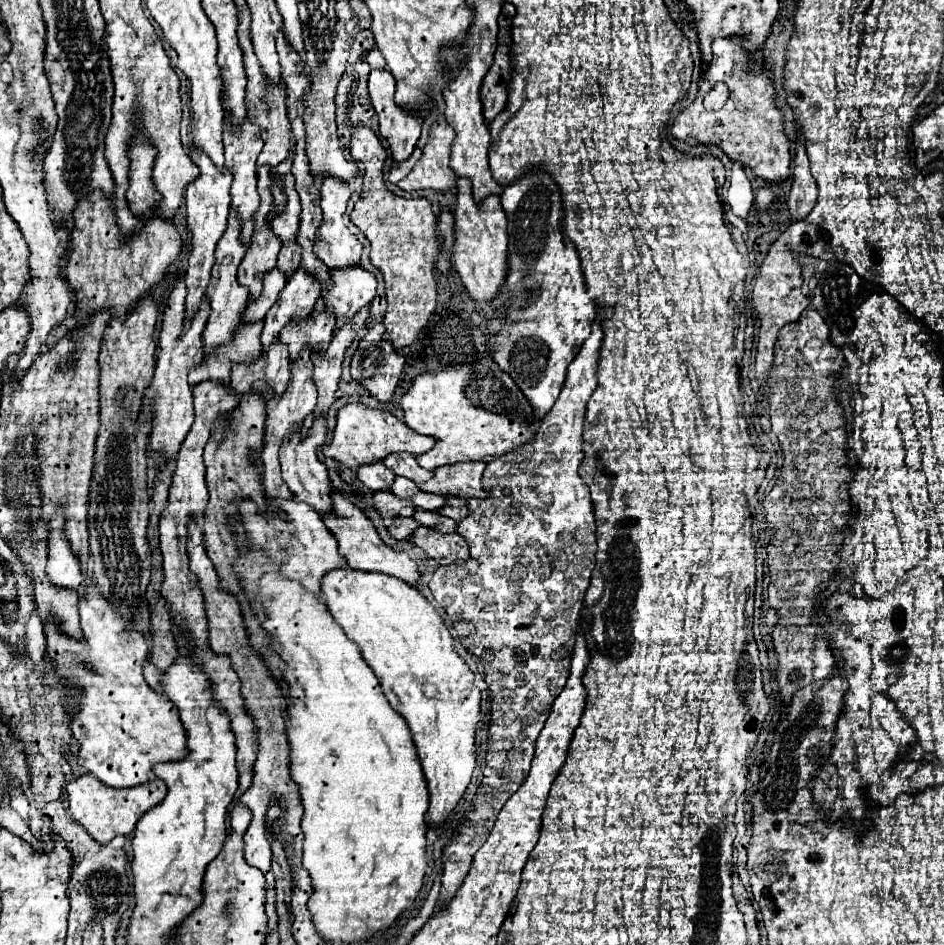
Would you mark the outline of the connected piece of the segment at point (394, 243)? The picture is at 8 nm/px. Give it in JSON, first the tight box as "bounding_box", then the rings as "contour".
{"bounding_box":[350,127,442,351],"contour":[[[356,127],[352,131],[350,151],[352,159],[364,165],[362,195],[356,201],[350,219],[368,237],[372,245],[370,261],[384,275],[388,299],[388,309],[384,315],[384,337],[398,351],[418,341],[418,335],[428,325],[430,315],[436,309],[434,265],[440,255],[442,237],[436,233],[436,215],[432,213],[428,199],[402,199],[386,189],[382,179],[386,151],[372,129]]]}

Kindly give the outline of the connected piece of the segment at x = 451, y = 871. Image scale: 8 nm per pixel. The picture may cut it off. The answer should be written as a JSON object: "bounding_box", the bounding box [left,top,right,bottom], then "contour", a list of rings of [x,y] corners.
{"bounding_box":[428,309,604,907],"contour":[[[602,309],[596,317],[596,321],[592,323],[592,333],[590,337],[584,341],[580,353],[574,357],[574,361],[570,363],[568,367],[568,375],[566,375],[566,381],[564,381],[564,387],[562,387],[562,393],[560,397],[556,399],[556,403],[552,405],[552,409],[546,413],[546,417],[542,419],[542,425],[538,427],[538,433],[536,433],[536,439],[532,443],[526,443],[526,445],[520,445],[518,449],[502,455],[502,457],[496,457],[492,459],[486,469],[484,469],[484,477],[482,477],[482,487],[484,489],[490,489],[490,497],[488,499],[468,499],[468,505],[470,505],[470,515],[466,519],[462,519],[458,523],[458,529],[456,533],[464,537],[464,541],[468,543],[470,547],[470,561],[466,563],[452,563],[450,569],[436,569],[428,587],[434,595],[434,599],[446,609],[450,621],[452,621],[452,627],[454,627],[454,633],[458,635],[460,643],[470,651],[474,653],[482,665],[484,665],[484,679],[488,683],[488,691],[490,691],[490,697],[492,697],[492,711],[490,711],[490,729],[488,729],[488,751],[486,751],[486,769],[484,769],[484,779],[482,779],[482,785],[484,787],[478,787],[476,791],[476,797],[472,801],[472,805],[476,805],[474,811],[468,813],[466,817],[466,823],[460,827],[458,835],[444,847],[444,853],[442,853],[442,861],[444,861],[444,877],[442,877],[442,891],[440,891],[440,899],[438,899],[438,905],[436,907],[444,907],[446,901],[450,901],[454,897],[454,893],[458,891],[458,887],[462,885],[462,879],[464,875],[468,873],[470,869],[470,861],[474,857],[474,853],[482,847],[482,843],[488,839],[488,833],[500,813],[500,809],[504,807],[504,803],[512,797],[512,793],[518,791],[518,787],[522,785],[522,781],[526,779],[528,771],[530,771],[530,761],[532,761],[532,755],[534,755],[534,743],[536,743],[536,737],[538,733],[542,731],[542,725],[550,713],[550,705],[554,701],[554,697],[564,689],[564,683],[568,679],[568,673],[570,673],[570,655],[572,655],[572,649],[574,649],[574,641],[576,641],[576,631],[578,631],[578,619],[580,619],[580,609],[584,605],[584,595],[586,595],[586,589],[590,585],[590,575],[592,575],[592,569],[594,569],[594,555],[596,555],[596,523],[594,523],[594,511],[592,511],[592,499],[590,499],[590,491],[586,487],[586,483],[582,481],[582,477],[578,475],[578,467],[584,459],[584,451],[582,451],[582,429],[584,429],[584,413],[586,413],[586,403],[588,399],[592,397],[592,393],[596,391],[596,377],[598,377],[598,361],[600,361],[600,347],[602,347],[602,323],[604,323],[604,311]]]}

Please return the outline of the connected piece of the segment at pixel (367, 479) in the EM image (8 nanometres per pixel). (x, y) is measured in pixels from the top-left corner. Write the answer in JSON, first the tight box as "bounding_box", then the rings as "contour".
{"bounding_box":[358,463,396,491],"contour":[[[370,463],[370,465],[362,465],[358,469],[358,479],[368,489],[382,491],[382,489],[390,489],[390,485],[394,483],[396,475],[384,463]]]}

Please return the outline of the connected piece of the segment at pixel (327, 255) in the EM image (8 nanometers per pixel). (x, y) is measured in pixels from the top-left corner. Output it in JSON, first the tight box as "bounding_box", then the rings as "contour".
{"bounding_box":[314,179,362,269],"contour":[[[326,179],[322,181],[320,187],[322,193],[322,211],[324,211],[324,219],[320,223],[320,231],[316,235],[314,241],[314,255],[328,267],[328,269],[344,269],[350,265],[358,265],[360,263],[360,253],[362,253],[362,243],[358,241],[358,237],[344,225],[344,211],[346,211],[346,203],[350,199],[350,187],[342,185],[340,181],[334,179]]]}

